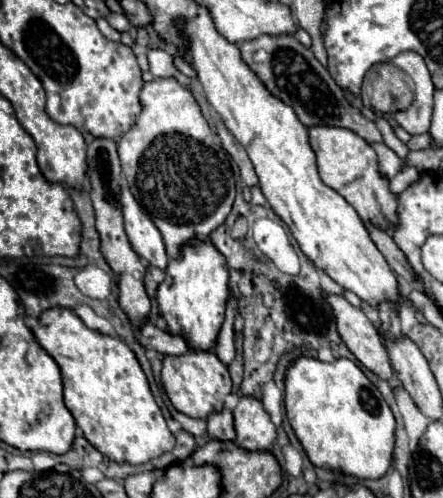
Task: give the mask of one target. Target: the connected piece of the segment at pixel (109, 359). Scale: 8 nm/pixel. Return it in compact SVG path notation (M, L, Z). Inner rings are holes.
M59 307L41 315L33 335L57 361L63 375L65 407L97 451L115 463L129 465L141 465L173 451L175 437L153 399L135 353L123 341L91 331L71 309Z

